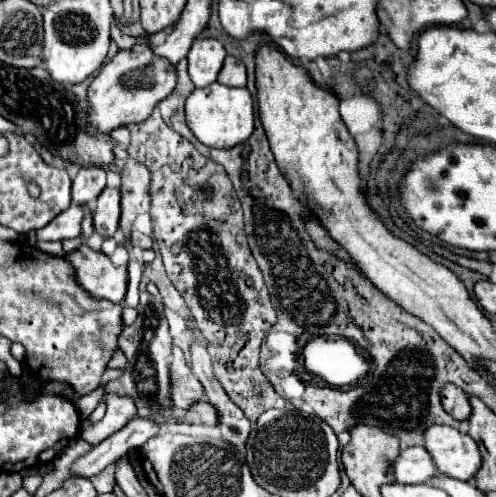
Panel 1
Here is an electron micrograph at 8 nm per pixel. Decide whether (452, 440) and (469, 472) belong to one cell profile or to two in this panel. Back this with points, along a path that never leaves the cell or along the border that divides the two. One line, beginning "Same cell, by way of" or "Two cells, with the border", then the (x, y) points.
Same cell, by way of (459, 450)

